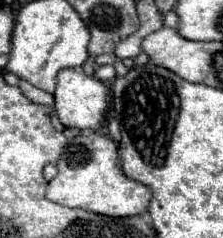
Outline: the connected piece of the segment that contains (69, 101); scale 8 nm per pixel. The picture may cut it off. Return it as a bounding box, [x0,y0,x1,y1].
[55,69,109,129]

